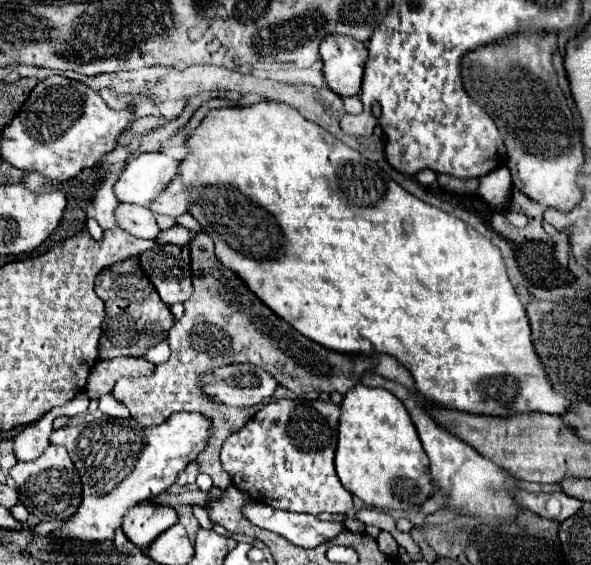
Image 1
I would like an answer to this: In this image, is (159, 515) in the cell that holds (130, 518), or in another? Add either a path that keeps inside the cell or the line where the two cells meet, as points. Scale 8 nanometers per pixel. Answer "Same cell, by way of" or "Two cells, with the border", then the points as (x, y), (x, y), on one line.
Same cell, by way of (129, 518), (127, 526), (141, 534)

